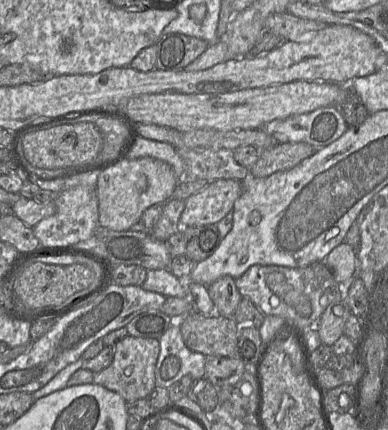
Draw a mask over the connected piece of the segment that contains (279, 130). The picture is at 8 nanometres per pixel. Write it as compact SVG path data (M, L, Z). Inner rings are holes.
M327 106L309 113L273 120L260 130L278 143L307 143L320 149L336 141L348 128L339 110L335 106Z

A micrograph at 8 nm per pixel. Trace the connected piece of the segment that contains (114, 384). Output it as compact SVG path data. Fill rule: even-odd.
M127 335L115 344L111 364L93 372L93 383L118 393L126 402L147 398L156 387L155 369L159 352L159 340Z

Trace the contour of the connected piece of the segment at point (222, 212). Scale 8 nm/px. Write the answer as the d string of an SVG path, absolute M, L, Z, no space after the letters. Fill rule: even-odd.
M238 180L213 181L185 200L185 207L180 218L181 226L216 225L229 212L233 212L235 201L241 193L242 185Z

